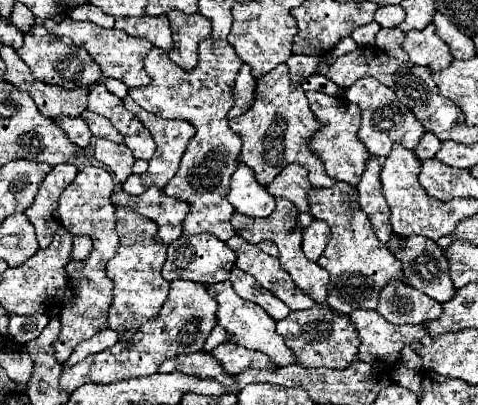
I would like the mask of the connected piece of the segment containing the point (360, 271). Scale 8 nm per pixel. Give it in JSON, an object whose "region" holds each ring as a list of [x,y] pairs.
{"region":[[[335,182],[331,188],[311,188],[309,212],[313,218],[327,222],[331,228],[331,240],[317,260],[331,276],[329,284],[329,306],[341,314],[351,314],[353,310],[375,310],[379,300],[379,290],[389,280],[405,280],[399,260],[381,244],[373,230],[367,214],[357,204],[357,188],[347,182]]]}

